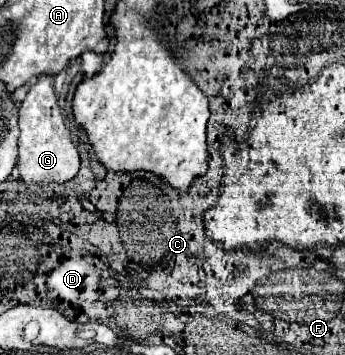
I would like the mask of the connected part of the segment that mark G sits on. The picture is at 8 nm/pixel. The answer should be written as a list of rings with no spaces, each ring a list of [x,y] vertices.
[[[43,75],[31,85],[27,97],[19,109],[19,177],[31,183],[65,183],[73,179],[79,171],[79,151],[71,139],[71,131],[65,125],[65,117],[57,103],[57,93],[53,87],[53,75]]]

